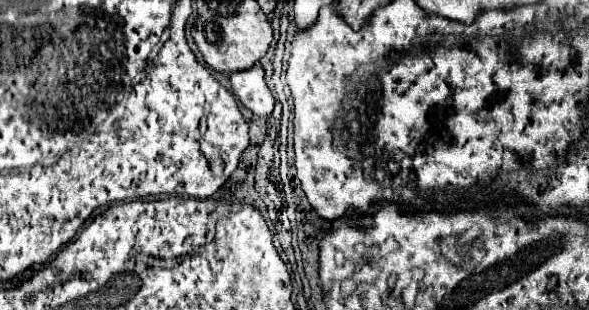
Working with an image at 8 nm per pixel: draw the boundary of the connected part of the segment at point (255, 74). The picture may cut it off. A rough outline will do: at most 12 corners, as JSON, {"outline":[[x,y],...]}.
{"outline":[[261,64],[229,76],[233,94],[257,116],[275,100]]}

